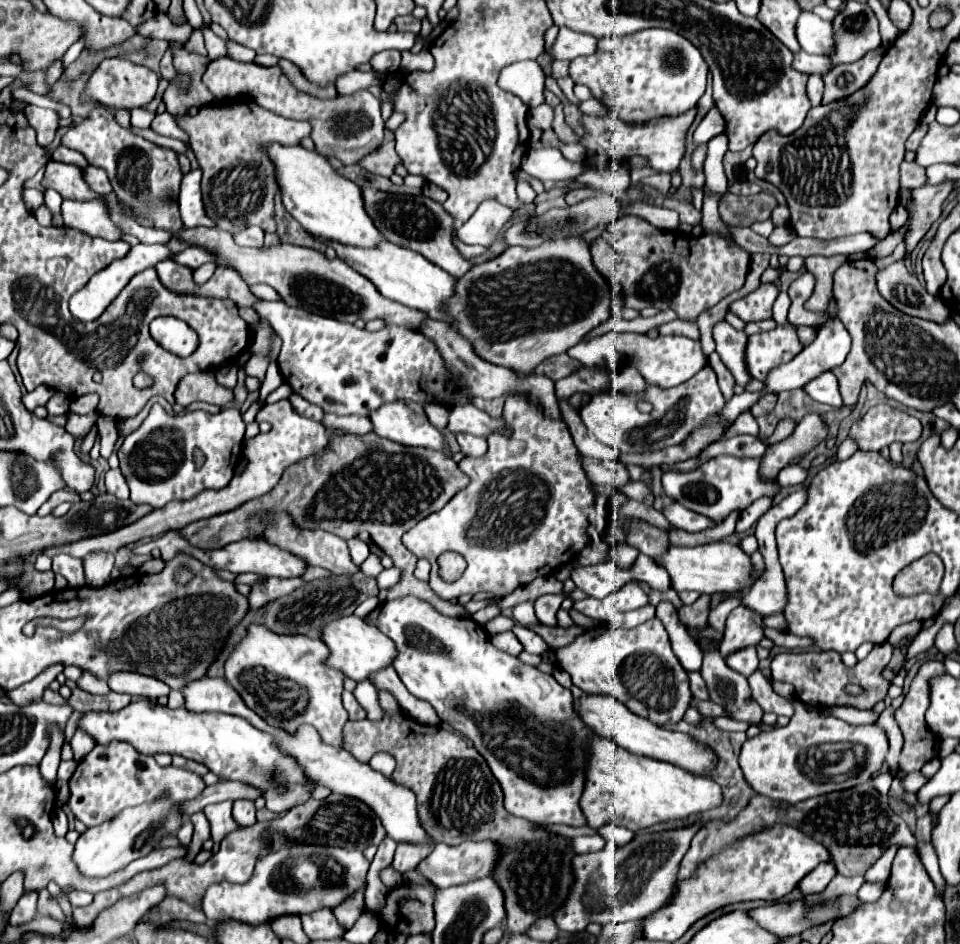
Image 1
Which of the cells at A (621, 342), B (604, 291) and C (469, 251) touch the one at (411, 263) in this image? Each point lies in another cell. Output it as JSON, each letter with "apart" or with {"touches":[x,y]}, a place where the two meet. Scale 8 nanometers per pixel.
{"A":"apart","B":{"touches":[446,300]},"C":"apart"}

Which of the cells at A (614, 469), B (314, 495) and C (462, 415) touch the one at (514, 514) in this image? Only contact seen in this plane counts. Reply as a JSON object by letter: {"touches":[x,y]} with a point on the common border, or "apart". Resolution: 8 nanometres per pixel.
{"A":{"touches":[584,470]},"B":{"touches":[433,512]},"C":{"touches":[500,431]}}

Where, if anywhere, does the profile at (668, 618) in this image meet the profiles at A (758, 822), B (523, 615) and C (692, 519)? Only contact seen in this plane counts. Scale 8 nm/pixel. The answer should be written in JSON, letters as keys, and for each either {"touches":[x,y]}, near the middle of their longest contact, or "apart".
{"A":"apart","B":"apart","C":"apart"}

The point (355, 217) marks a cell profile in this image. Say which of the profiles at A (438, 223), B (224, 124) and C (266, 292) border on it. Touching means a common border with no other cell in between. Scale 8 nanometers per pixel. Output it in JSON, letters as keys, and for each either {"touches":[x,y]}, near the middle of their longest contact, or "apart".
{"A":{"touches":[368,216]},"B":{"touches":[272,162]},"C":"apart"}

